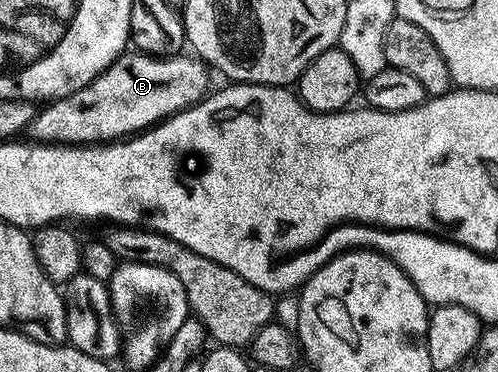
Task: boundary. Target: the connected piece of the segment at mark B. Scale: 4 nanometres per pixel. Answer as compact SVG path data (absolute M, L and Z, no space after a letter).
M123 53L114 62L100 71L95 79L84 89L72 92L71 95L62 95L53 101L47 102L46 107L37 112L28 124L28 132L35 144L38 145L98 145L103 141L118 141L123 137L141 133L171 115L185 111L196 103L202 102L207 94L206 71L208 67L203 60L197 57L178 59L182 57L151 57L145 53Z

